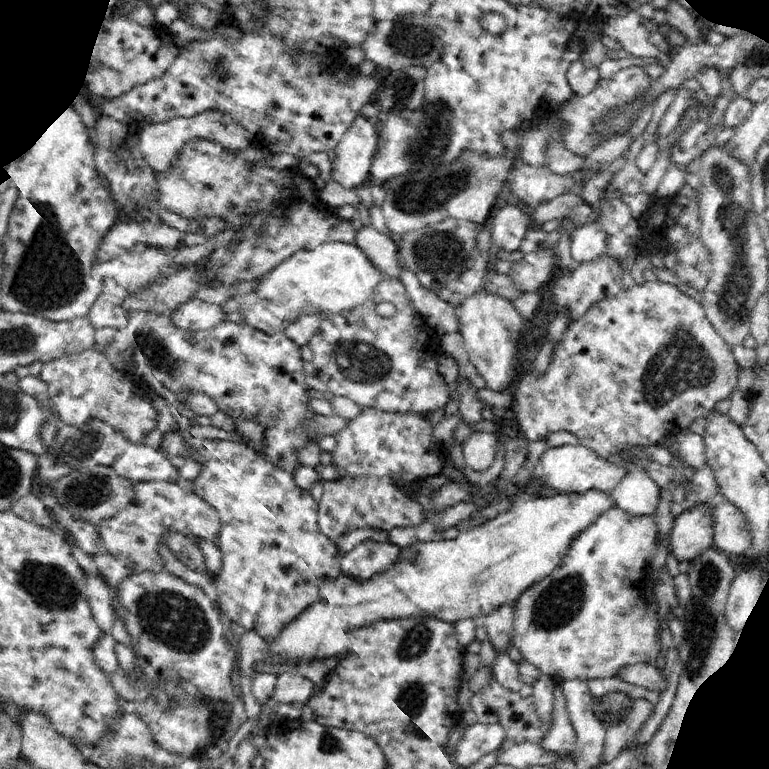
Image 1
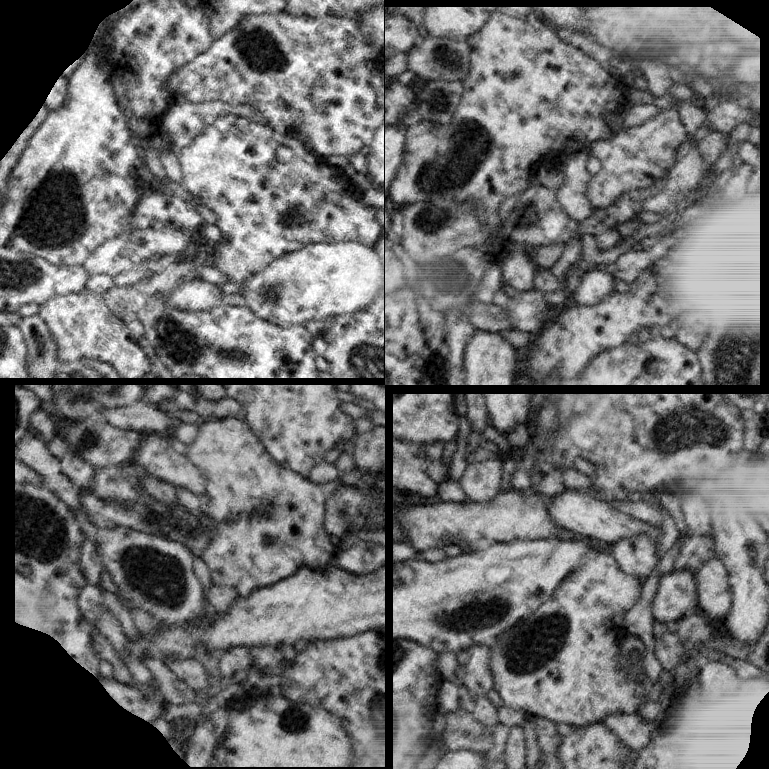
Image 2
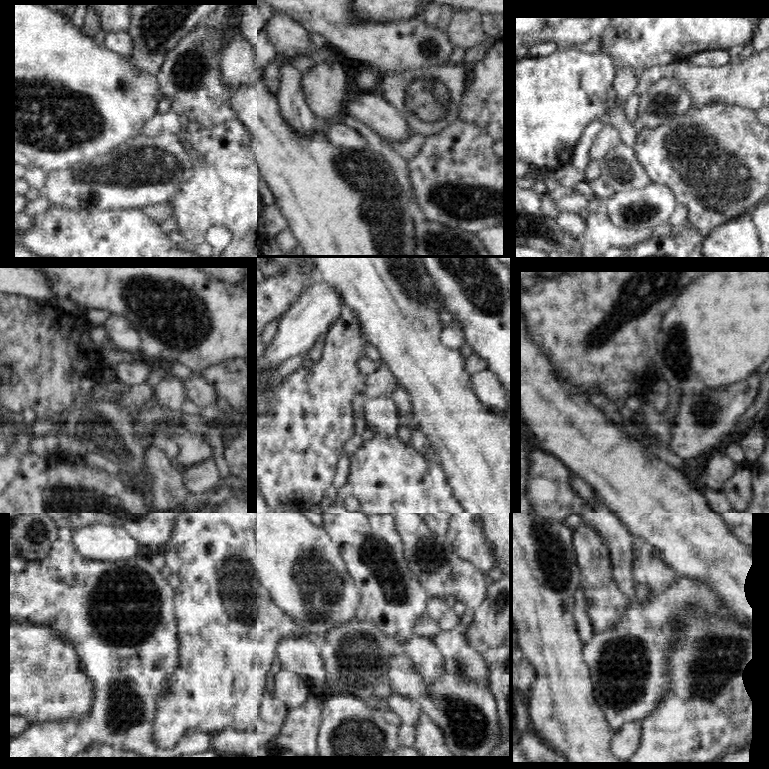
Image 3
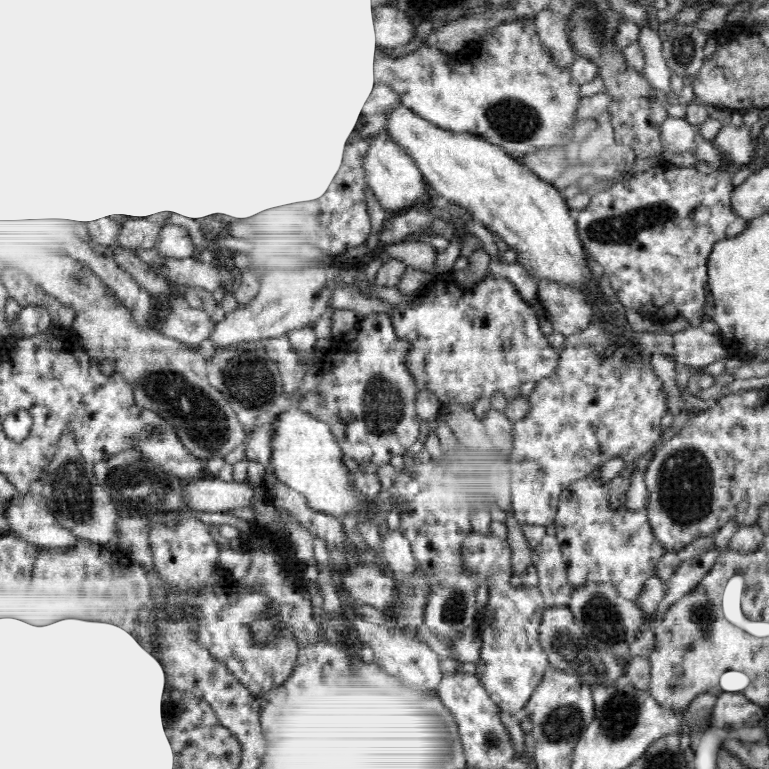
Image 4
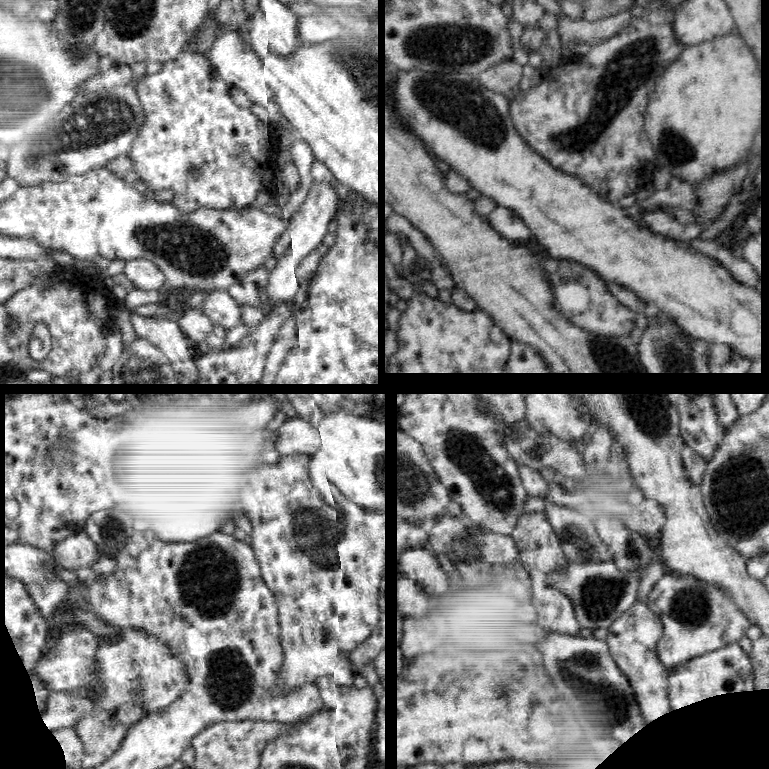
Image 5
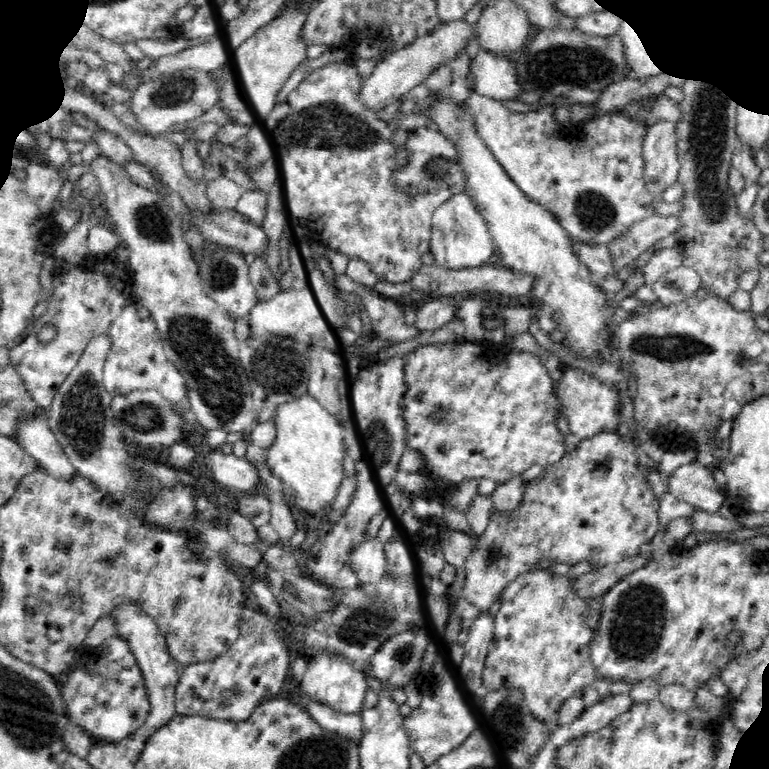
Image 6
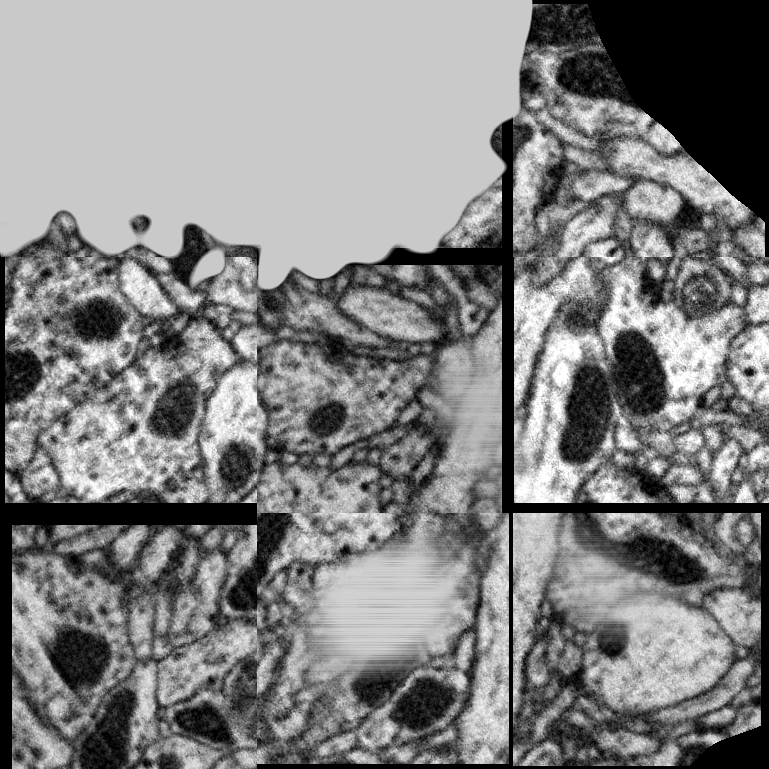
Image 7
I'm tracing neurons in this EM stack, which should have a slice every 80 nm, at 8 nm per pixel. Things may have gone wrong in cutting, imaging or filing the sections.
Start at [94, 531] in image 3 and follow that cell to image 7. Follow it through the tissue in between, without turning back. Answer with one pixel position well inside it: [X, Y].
[146, 294]

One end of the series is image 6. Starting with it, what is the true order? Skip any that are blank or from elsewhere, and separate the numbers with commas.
6, 4, 1, 2, 7, 5, 3

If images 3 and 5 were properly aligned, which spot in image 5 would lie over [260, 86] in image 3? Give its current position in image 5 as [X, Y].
[227, 21]

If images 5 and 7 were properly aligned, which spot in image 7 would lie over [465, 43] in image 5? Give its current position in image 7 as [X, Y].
[644, 396]

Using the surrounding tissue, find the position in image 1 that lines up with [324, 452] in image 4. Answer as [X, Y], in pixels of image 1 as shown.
[341, 291]

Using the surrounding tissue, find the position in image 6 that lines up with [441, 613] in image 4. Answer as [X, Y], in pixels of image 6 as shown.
[390, 649]

